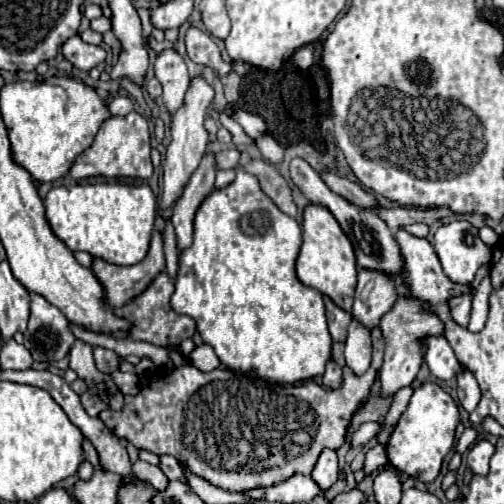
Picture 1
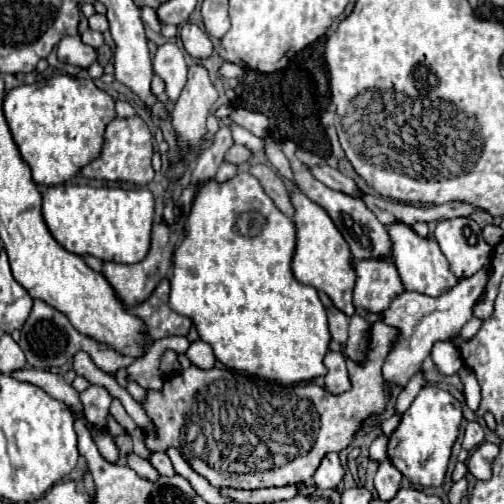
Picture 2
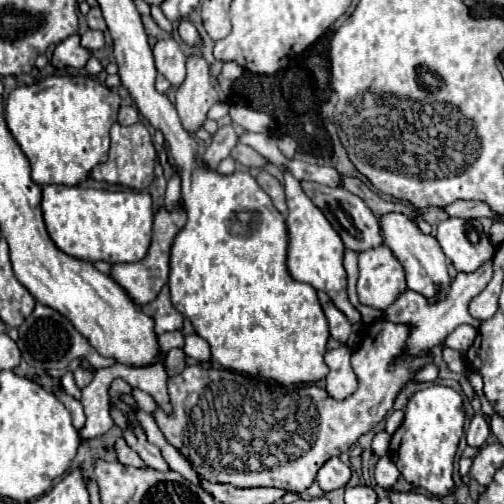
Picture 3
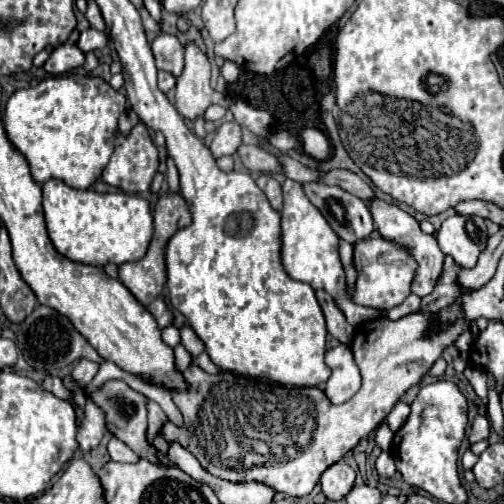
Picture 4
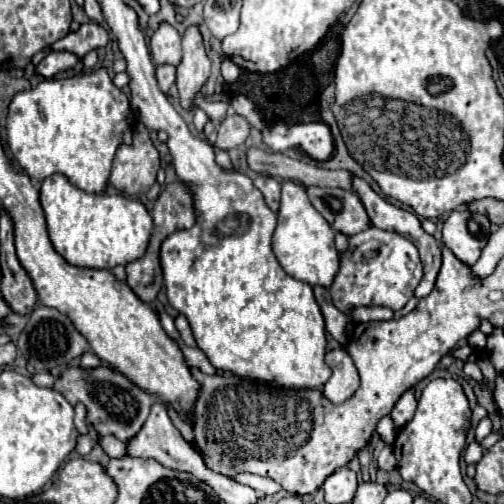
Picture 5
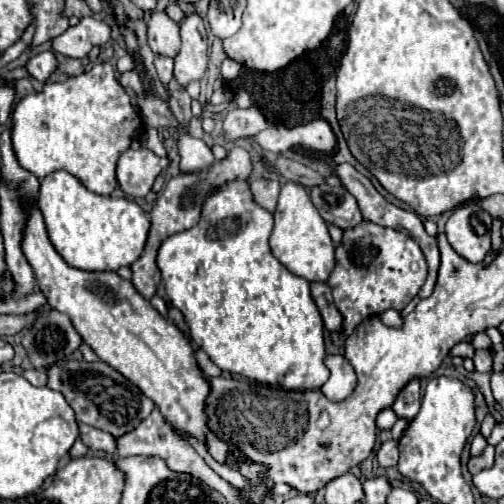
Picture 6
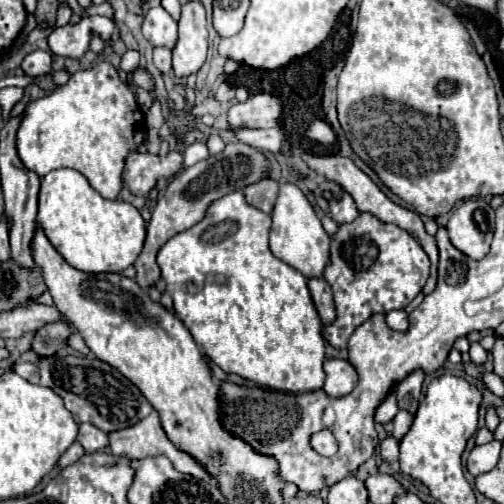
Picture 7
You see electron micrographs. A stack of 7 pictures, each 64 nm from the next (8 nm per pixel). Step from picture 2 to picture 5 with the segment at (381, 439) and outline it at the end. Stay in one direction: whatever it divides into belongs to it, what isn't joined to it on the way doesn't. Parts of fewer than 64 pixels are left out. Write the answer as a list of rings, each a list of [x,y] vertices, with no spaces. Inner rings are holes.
[[[384,416],[384,418],[378,422],[376,432],[380,434],[380,438],[382,438],[384,442],[390,444],[390,442],[394,440],[394,420],[392,420],[392,416]]]

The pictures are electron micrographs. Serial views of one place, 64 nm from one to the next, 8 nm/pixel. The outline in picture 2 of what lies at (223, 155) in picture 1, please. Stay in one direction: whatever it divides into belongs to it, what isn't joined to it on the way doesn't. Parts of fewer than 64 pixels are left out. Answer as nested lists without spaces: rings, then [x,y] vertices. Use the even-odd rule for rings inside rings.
[[[234,144],[234,146],[226,152],[226,160],[232,162],[232,164],[244,164],[244,162],[250,162],[250,160],[252,160],[252,152],[250,152],[246,146]]]

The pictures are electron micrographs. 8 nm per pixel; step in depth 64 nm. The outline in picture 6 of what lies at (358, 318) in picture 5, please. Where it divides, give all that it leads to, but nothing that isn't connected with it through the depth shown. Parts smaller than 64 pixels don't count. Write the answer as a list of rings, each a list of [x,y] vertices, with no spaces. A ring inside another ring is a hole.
[[[386,310],[386,312],[382,312],[382,314],[380,314],[380,320],[382,320],[384,324],[388,324],[390,328],[400,328],[400,324],[404,324],[400,312],[396,312],[396,310]]]

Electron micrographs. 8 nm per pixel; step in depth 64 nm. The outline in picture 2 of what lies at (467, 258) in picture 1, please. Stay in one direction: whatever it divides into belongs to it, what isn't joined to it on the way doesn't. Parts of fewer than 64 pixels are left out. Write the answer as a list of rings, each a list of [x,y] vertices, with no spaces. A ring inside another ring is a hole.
[[[452,218],[438,222],[434,238],[444,252],[450,270],[458,278],[472,276],[490,264],[492,248],[486,244],[482,228],[470,218]]]

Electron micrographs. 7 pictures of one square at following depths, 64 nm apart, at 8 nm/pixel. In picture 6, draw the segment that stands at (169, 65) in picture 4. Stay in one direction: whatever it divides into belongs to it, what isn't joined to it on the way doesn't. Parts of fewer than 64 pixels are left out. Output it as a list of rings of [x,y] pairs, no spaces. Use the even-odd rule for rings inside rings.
[[[154,10],[148,20],[148,44],[156,54],[164,54],[174,58],[180,50],[180,34],[178,24],[166,14]]]

